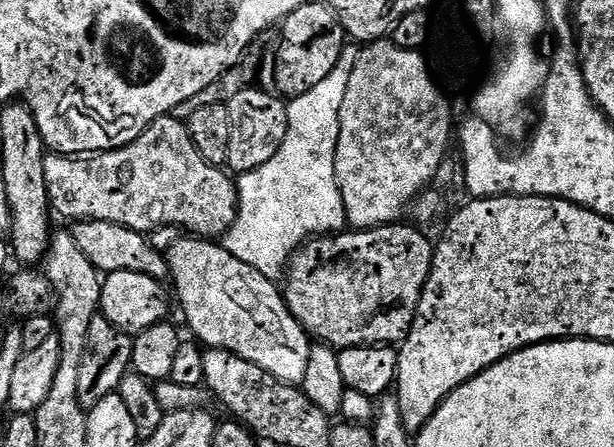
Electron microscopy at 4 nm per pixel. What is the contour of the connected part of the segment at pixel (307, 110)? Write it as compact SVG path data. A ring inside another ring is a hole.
M344 49L334 72L330 72L330 76L322 80L322 84L314 84L310 92L302 92L302 96L287 103L288 127L285 128L284 134L282 133L276 154L270 156L266 164L243 171L236 182L236 191L240 194L240 208L236 212L230 232L222 239L222 245L226 252L230 252L230 256L238 256L242 264L250 264L250 268L262 272L262 276L279 279L279 274L281 277L285 273L292 255L309 239L313 236L331 236L345 229L348 217L336 179L336 149L342 100L346 100L346 88L354 72L356 55L355 49Z

